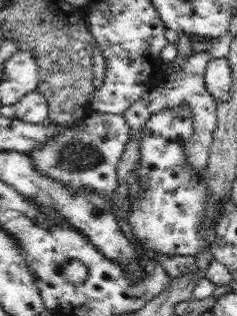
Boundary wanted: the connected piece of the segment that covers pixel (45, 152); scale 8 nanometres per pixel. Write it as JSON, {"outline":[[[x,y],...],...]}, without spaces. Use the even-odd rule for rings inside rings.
{"outline":[[[92,111],[83,120],[74,121],[70,126],[60,126],[54,138],[49,138],[29,154],[36,168],[47,177],[74,191],[81,187],[94,189],[111,202],[117,189],[116,167],[130,138],[129,128],[124,114]]]}

